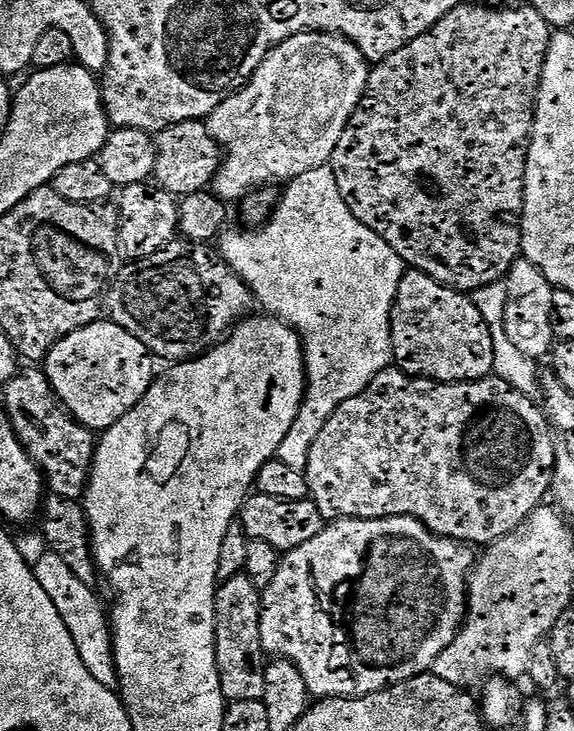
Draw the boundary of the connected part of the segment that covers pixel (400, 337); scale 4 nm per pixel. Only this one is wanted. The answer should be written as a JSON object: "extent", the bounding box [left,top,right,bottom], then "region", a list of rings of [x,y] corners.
{"extent":[390,271,496,382],"region":[[[405,271],[396,290],[390,315],[392,354],[395,367],[426,380],[459,382],[493,375],[496,344],[480,308],[463,291],[439,284],[433,276]]]}

